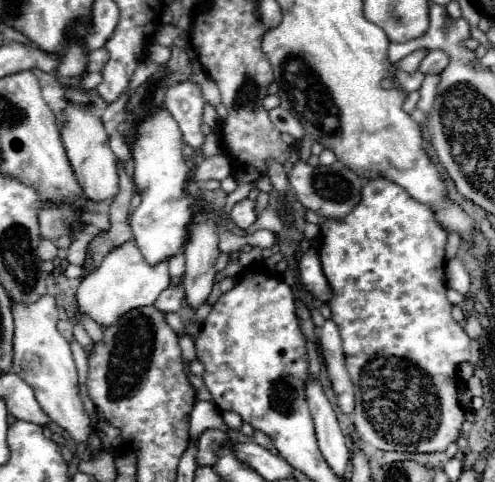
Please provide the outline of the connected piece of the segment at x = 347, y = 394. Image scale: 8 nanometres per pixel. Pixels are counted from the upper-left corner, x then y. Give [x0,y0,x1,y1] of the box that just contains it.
[318,322,354,414]

